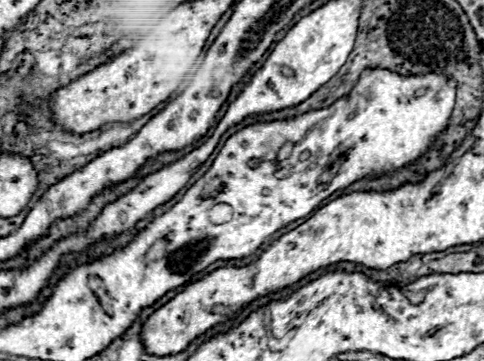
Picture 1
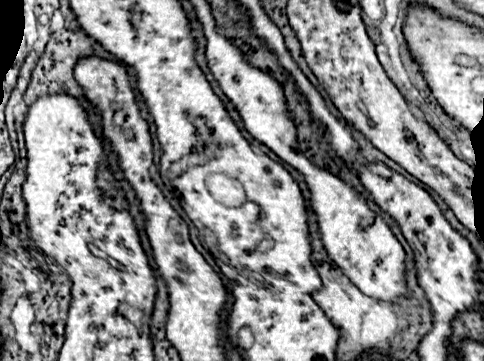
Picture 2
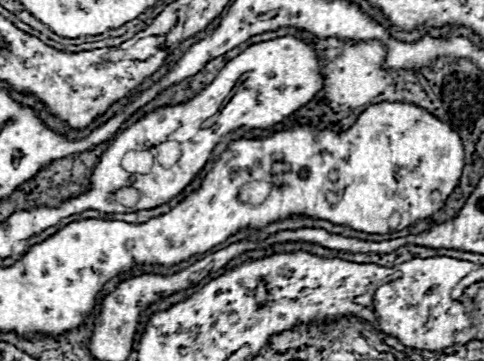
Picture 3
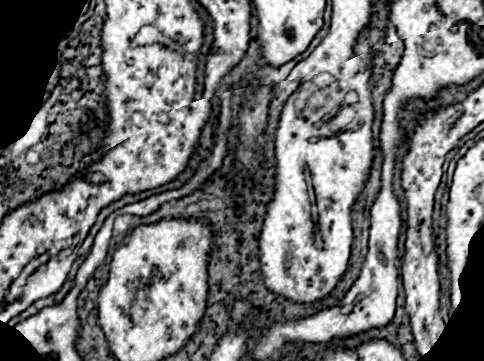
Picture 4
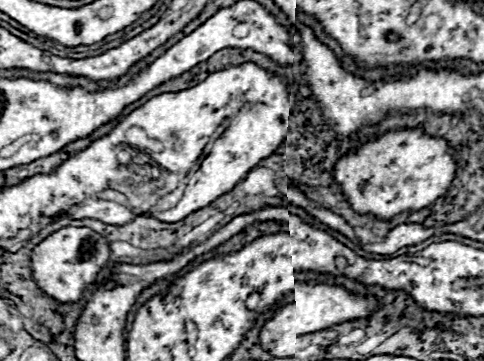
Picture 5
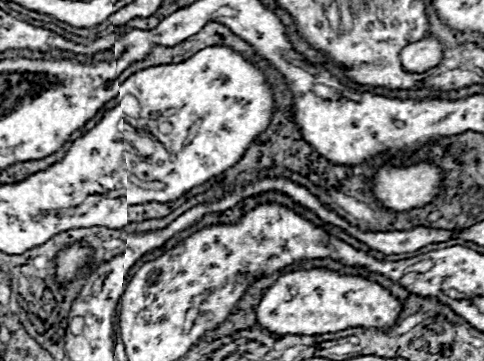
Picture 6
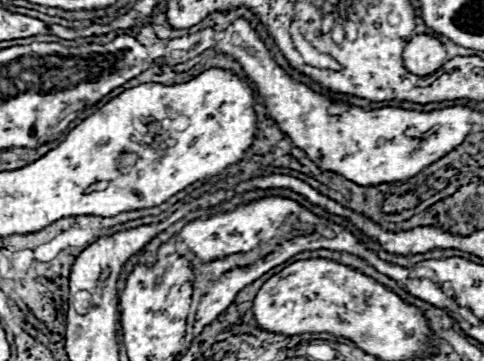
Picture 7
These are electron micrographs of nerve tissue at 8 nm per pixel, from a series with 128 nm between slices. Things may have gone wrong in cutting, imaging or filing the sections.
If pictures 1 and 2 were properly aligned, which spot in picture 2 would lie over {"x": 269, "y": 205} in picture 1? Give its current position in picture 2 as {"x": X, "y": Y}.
{"x": 216, "y": 209}

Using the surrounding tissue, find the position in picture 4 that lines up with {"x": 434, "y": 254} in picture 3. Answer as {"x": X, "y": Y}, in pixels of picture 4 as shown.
{"x": 70, "y": 274}

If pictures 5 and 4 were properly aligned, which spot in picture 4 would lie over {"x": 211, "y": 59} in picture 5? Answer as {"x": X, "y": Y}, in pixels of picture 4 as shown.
{"x": 371, "y": 239}

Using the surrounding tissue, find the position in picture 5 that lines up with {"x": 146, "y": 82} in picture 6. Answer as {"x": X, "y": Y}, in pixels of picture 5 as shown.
{"x": 150, "y": 106}

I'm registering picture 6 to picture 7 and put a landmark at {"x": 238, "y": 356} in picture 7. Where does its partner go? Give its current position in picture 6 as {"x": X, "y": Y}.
{"x": 244, "y": 350}

